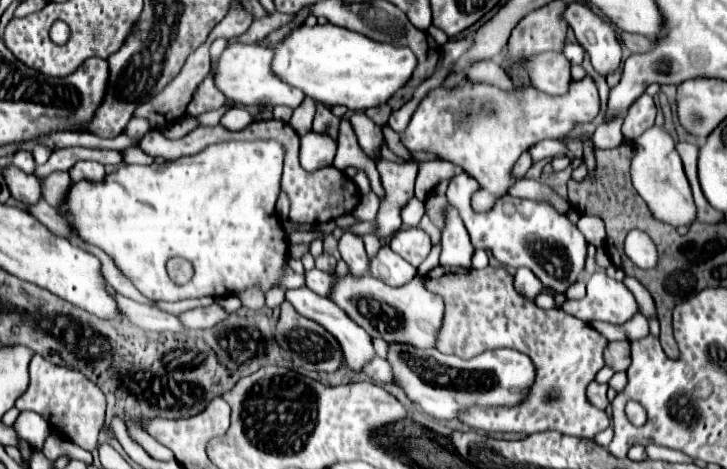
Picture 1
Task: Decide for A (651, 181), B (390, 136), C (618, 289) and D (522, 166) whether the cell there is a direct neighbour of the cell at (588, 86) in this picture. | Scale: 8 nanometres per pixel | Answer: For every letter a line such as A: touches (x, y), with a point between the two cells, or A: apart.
A: apart
B: touches (403, 144)
C: apart
D: touches (515, 163)

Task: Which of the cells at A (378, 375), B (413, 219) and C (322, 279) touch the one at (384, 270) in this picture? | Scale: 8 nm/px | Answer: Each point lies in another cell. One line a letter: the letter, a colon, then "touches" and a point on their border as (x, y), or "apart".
A: apart
B: apart
C: apart

